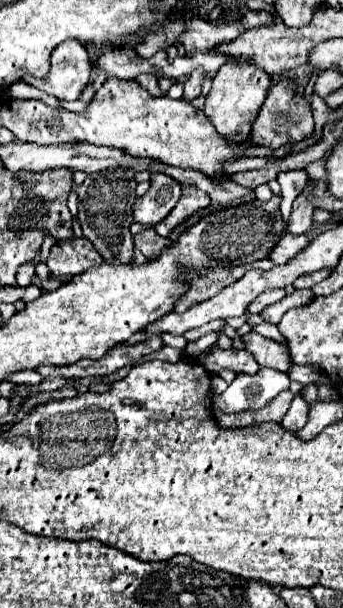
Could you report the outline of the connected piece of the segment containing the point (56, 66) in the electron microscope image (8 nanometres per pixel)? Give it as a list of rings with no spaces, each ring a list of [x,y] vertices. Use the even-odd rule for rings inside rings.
[[[64,41],[52,51],[52,67],[46,79],[26,75],[22,81],[62,99],[80,99],[92,77],[92,61],[86,47],[78,41]]]

